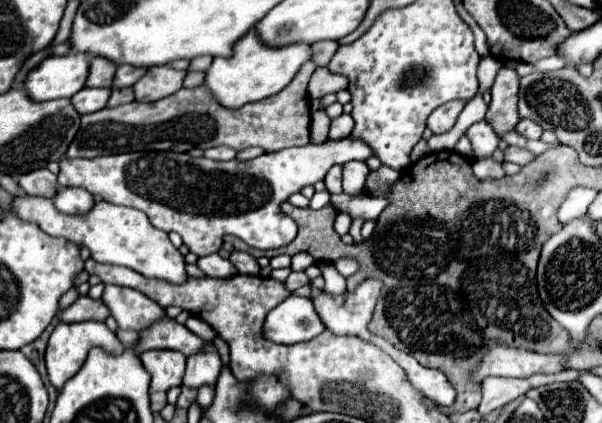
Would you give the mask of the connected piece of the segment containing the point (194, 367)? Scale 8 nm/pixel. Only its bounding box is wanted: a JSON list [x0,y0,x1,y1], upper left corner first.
[183,343,221,387]

